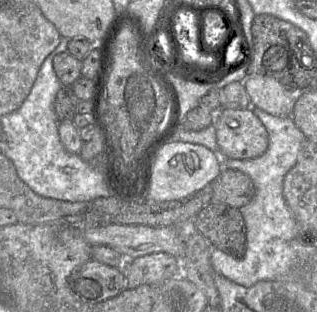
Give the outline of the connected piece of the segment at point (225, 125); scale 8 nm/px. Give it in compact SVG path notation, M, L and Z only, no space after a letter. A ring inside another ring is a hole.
M221 108L213 112L219 153L224 158L246 160L260 157L269 145L268 132L249 108Z

